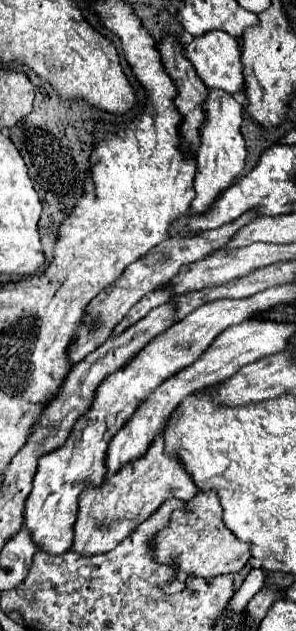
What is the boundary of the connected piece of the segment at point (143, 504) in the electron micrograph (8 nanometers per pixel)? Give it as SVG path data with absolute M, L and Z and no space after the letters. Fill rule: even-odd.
M164 431L150 443L150 451L142 455L142 459L134 459L134 463L126 463L114 479L106 479L100 487L88 487L80 499L80 513L76 521L76 535L72 551L82 555L98 555L114 549L122 539L126 539L142 521L146 521L164 501L182 499L188 501L198 493L188 471L182 463L166 453L164 449Z

